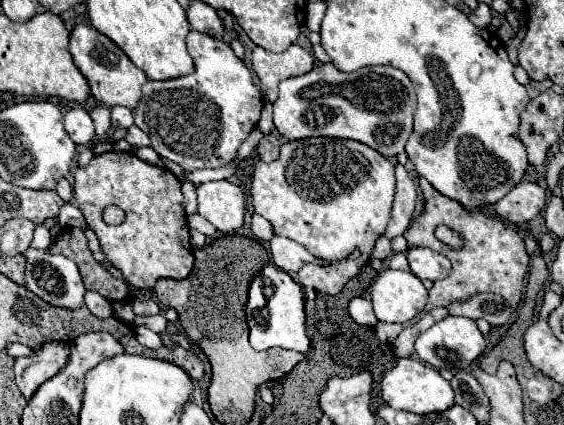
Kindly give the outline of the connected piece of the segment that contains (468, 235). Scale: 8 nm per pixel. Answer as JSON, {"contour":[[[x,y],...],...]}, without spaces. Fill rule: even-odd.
{"contour":[[[420,177],[418,183],[424,193],[424,211],[412,219],[410,227],[404,233],[408,247],[428,247],[428,249],[440,251],[452,263],[452,273],[442,281],[434,281],[434,287],[430,289],[428,303],[422,313],[428,313],[434,307],[446,307],[452,299],[468,299],[470,295],[480,291],[498,293],[508,301],[512,309],[518,307],[522,299],[524,277],[530,265],[530,255],[526,253],[524,239],[518,235],[518,231],[508,227],[500,217],[490,217],[480,211],[470,211],[462,207],[460,203],[448,199],[446,195],[438,193],[424,177]],[[442,223],[462,233],[464,247],[460,251],[448,249],[434,237],[434,227]]]}

